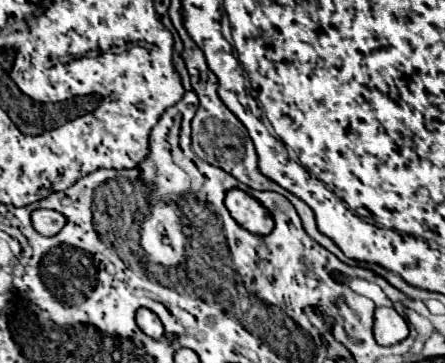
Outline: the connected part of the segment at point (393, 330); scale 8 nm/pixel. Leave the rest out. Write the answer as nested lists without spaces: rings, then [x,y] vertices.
[[[379,306],[375,310],[375,326],[373,326],[373,334],[377,344],[381,346],[393,346],[399,344],[407,338],[409,328],[407,328],[407,320],[397,314],[391,306]]]

